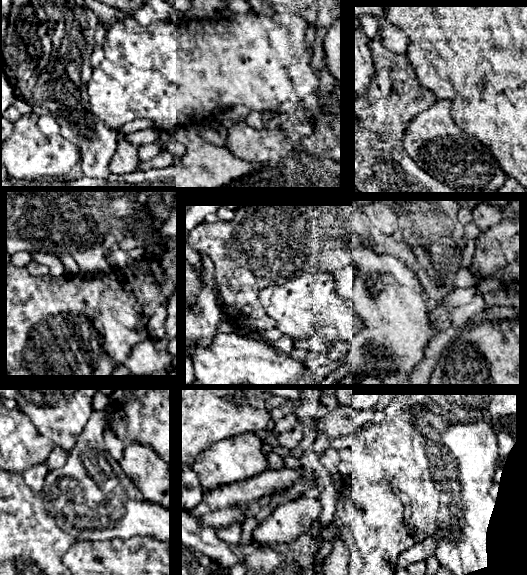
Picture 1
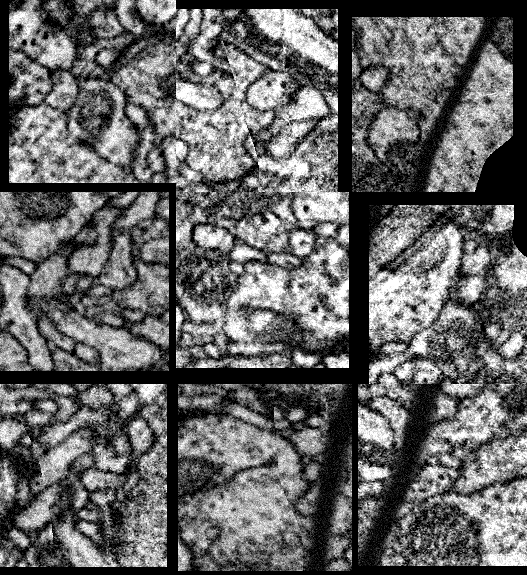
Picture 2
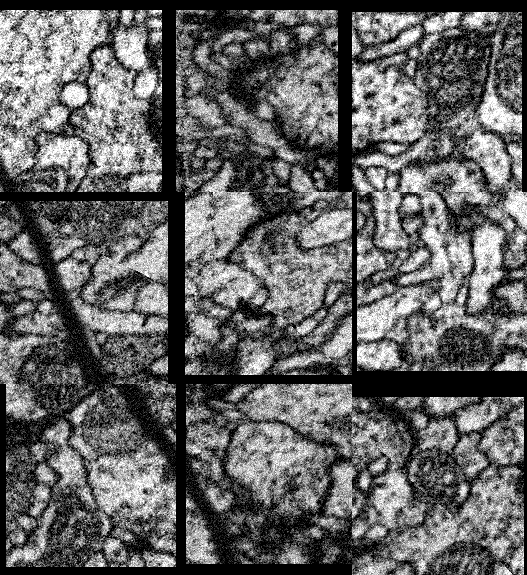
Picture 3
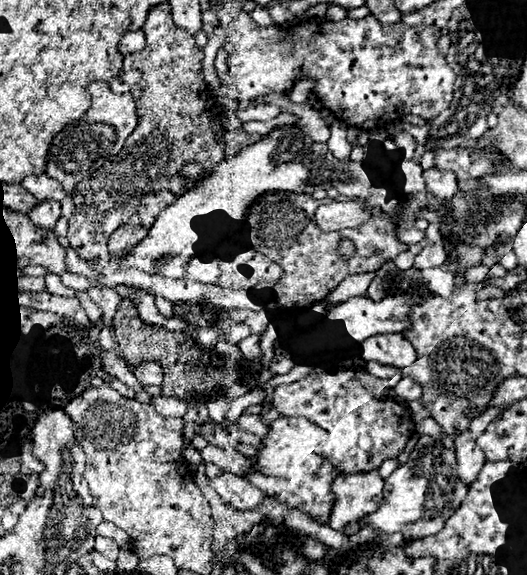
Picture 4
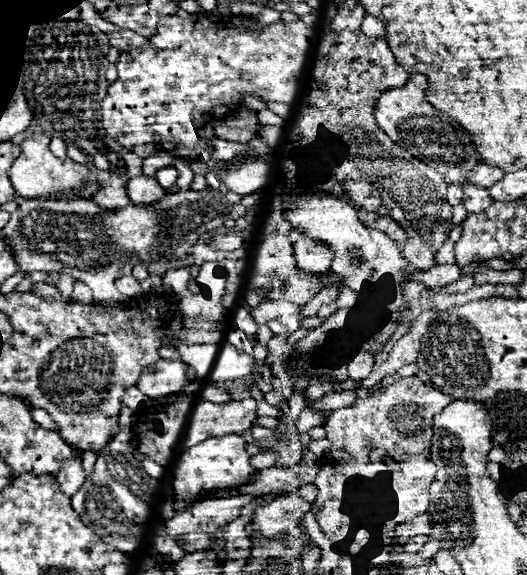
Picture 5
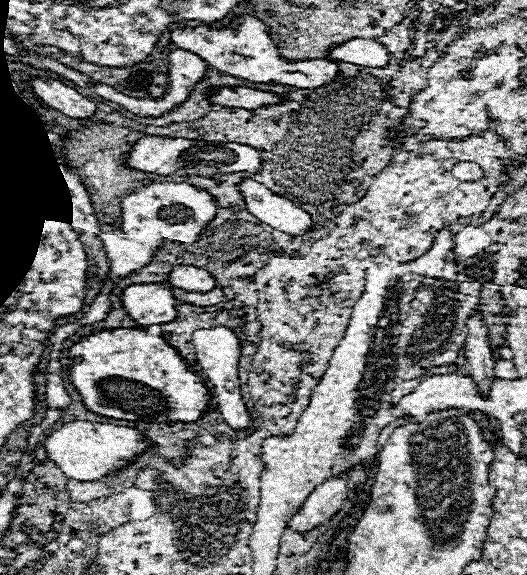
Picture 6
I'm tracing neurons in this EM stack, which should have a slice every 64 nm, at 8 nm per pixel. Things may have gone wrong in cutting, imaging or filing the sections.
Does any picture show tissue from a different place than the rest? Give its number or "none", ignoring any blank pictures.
6

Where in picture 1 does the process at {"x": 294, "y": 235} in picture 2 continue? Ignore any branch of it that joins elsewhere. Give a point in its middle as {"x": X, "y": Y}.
{"x": 153, "y": 10}

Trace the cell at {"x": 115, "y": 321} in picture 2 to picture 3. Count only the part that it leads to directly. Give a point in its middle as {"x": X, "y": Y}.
{"x": 450, "y": 259}

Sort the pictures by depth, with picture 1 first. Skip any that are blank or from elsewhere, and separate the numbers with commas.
1, 5, 4, 3, 2

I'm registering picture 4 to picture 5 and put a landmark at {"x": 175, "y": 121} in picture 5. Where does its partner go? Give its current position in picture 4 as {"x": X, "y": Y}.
{"x": 379, "y": 94}

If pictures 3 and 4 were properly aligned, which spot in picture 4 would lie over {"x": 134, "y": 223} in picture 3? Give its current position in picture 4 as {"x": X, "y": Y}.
{"x": 172, "y": 180}

